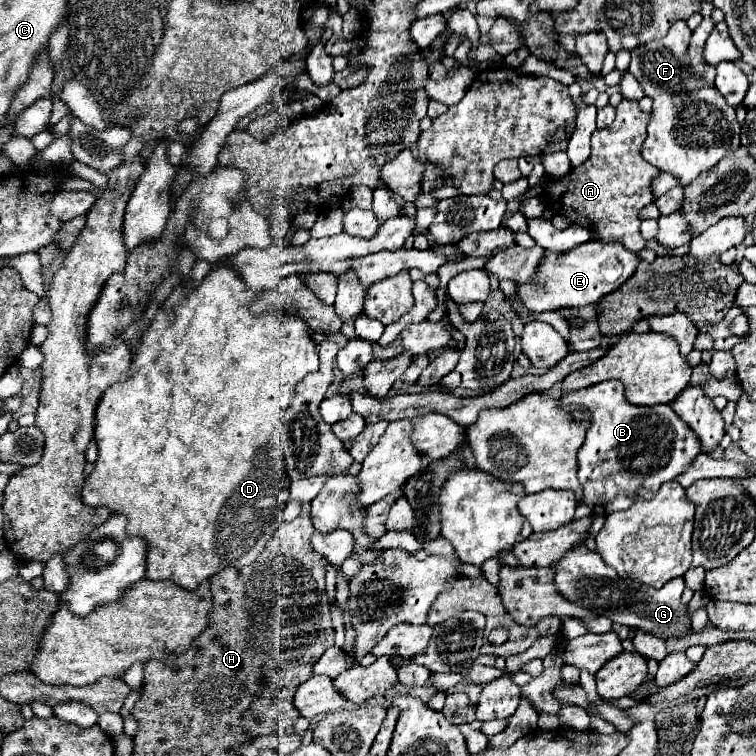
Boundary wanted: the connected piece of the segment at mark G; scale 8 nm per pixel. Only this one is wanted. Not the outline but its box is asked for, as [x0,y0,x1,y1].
[552,545,692,639]

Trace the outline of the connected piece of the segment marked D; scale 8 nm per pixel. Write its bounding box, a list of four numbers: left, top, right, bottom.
[82,263,318,589]

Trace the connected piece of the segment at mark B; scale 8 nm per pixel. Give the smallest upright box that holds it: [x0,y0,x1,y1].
[560,381,702,515]

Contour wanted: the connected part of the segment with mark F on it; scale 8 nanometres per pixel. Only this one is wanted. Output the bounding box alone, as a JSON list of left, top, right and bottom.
[628,21,740,187]

